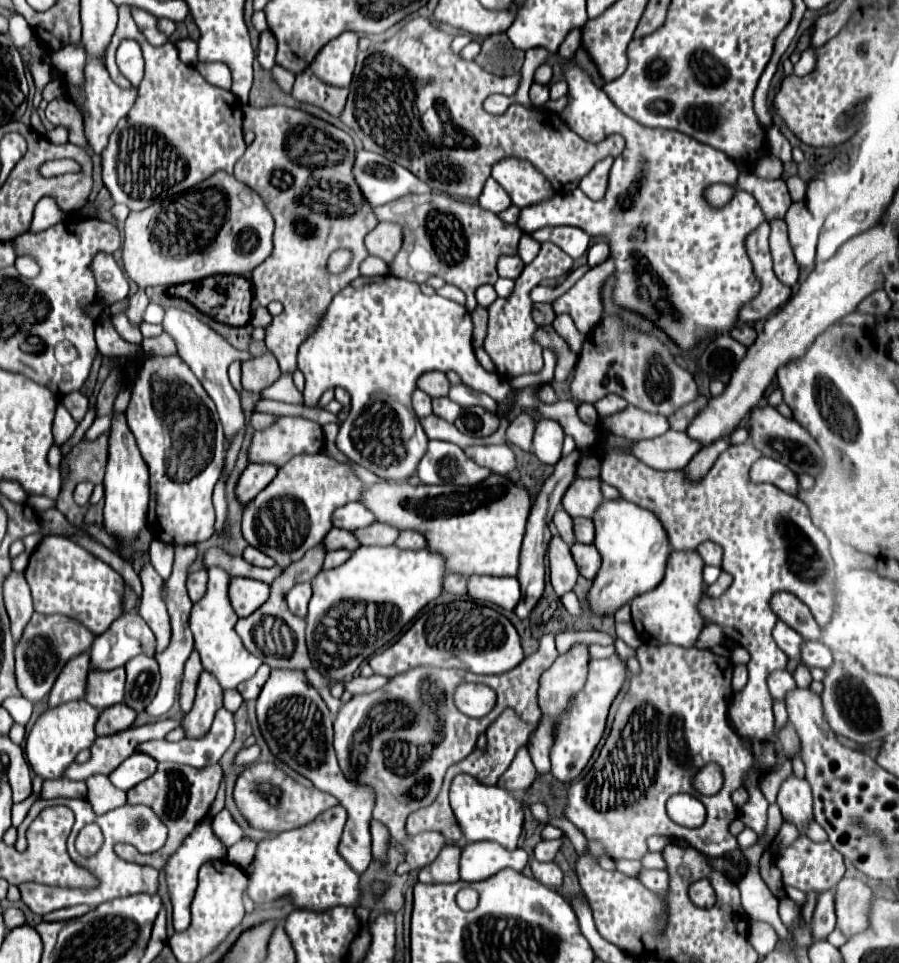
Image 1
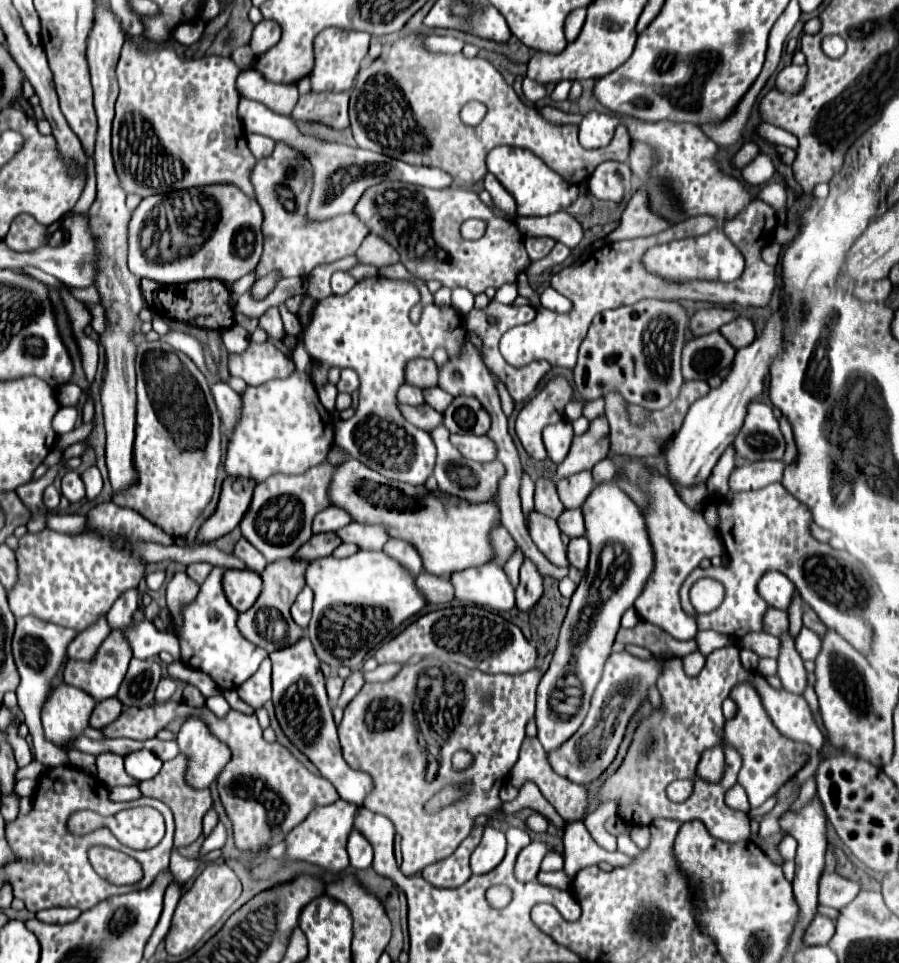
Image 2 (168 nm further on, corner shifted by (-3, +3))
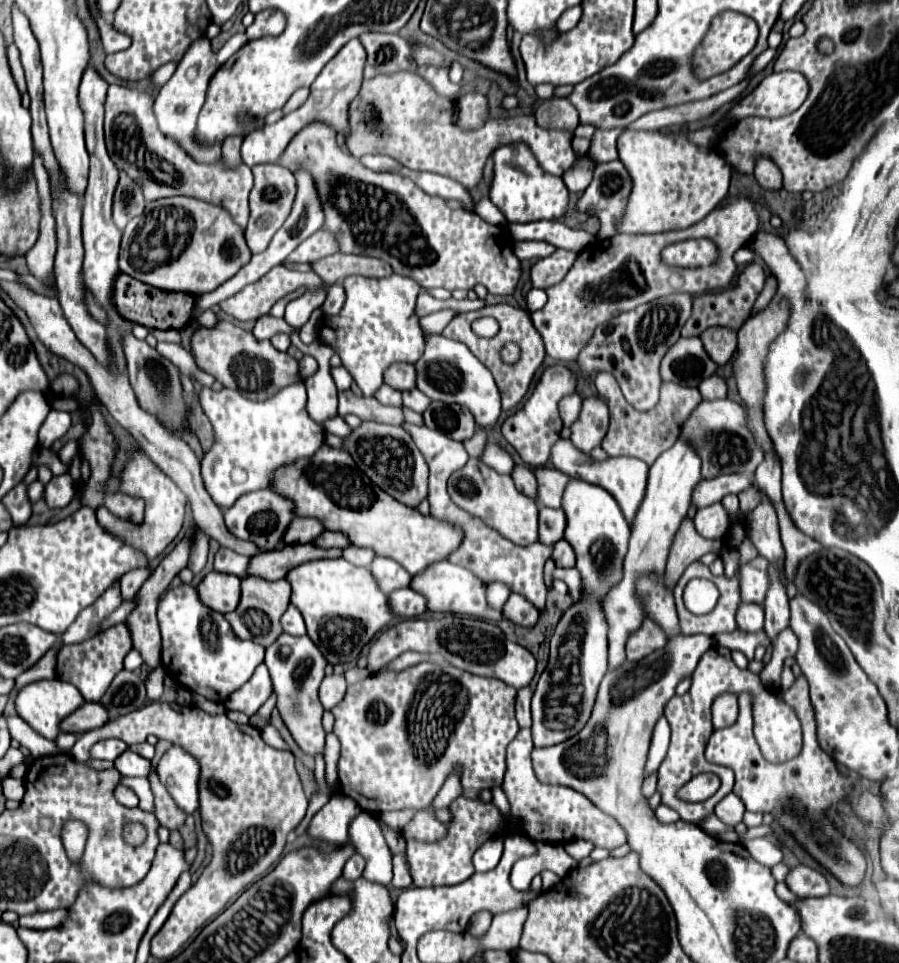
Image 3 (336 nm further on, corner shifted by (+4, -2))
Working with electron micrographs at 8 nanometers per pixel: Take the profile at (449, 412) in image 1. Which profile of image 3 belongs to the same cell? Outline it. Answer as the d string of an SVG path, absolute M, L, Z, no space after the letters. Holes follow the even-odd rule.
M419 389L403 393L403 405L417 411L417 413L423 413L429 407L429 403L431 403L431 399L427 395L423 395Z

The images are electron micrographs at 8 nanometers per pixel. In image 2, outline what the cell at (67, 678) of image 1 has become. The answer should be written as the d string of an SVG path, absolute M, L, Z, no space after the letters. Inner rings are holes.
M100 618L94 626L80 632L74 642L68 646L68 658L70 660L92 660L96 654L96 648L104 642L104 638L110 634L106 618Z

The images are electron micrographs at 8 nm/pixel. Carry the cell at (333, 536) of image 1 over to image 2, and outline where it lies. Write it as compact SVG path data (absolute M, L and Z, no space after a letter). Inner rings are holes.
M324 532L324 534L314 534L302 548L300 552L296 552L296 558L304 558L304 560L316 560L316 558L324 558L330 556L334 552L334 548L338 548L342 542L338 538L338 534L334 532Z

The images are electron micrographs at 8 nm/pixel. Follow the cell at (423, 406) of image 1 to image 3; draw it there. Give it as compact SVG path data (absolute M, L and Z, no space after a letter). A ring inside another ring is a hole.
M381 385L381 387L377 389L375 399L377 399L379 403L383 403L383 405L401 407L401 391L397 391L397 389L389 387L389 385Z

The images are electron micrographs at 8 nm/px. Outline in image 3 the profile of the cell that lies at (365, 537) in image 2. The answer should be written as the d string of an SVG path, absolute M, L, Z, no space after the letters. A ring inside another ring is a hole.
M323 531L315 541L313 545L317 547L323 547L323 549L331 549L331 547L347 547L349 541L343 533L335 533L335 531Z

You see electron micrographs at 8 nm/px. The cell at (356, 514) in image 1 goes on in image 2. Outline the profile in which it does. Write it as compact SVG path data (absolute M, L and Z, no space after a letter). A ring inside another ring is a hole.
M330 506L326 510L322 510L320 514L316 514L312 530L314 534L318 532L338 532L340 528L348 526L352 520L348 518L346 510L340 510L338 506Z

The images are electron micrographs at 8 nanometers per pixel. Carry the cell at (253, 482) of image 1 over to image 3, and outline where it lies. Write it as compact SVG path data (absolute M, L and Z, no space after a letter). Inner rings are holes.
M185 537L161 563L159 567L151 573L151 577L141 585L141 589L137 591L135 595L135 609L129 613L127 617L127 627L129 627L129 633L131 633L131 639L133 639L133 649L141 651L143 655L143 661L153 669L161 663L161 633L159 633L159 623L157 623L157 603L159 603L159 597L163 591L167 591L171 579L187 565L187 559L189 559L189 537Z

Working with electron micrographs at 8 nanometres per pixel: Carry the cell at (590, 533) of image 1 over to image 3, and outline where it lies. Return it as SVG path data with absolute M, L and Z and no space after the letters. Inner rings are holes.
M539 509L539 541L545 545L553 545L563 539L565 531L565 513L563 509Z

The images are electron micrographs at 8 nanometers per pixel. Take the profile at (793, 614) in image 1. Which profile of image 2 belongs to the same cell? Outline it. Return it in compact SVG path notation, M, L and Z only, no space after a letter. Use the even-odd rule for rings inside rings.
M766 572L758 582L758 592L772 608L788 610L796 596L796 586L780 572Z

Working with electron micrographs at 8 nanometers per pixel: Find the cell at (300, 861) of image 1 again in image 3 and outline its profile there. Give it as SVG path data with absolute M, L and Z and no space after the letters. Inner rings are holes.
M335 793L311 819L309 835L315 841L327 841L329 845L345 845L349 841L349 823L353 821L353 815L359 813L361 809L357 807L357 801L343 793Z

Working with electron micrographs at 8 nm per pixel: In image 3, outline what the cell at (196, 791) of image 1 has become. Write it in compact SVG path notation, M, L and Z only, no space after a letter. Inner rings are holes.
M151 771L149 775L149 781L151 781L151 789L153 789L153 795L155 795L155 817L159 819L159 823L167 829L179 829L185 821L185 813L175 805L175 801L171 799L171 795L167 793L167 789L159 783L155 771Z

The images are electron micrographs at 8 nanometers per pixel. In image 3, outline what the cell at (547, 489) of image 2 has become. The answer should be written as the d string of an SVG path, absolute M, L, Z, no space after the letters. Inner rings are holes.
M515 465L511 479L513 479L515 487L517 487L523 495L535 499L535 495L537 495L537 479L535 479L535 475L531 473L529 467L525 467L525 465Z

